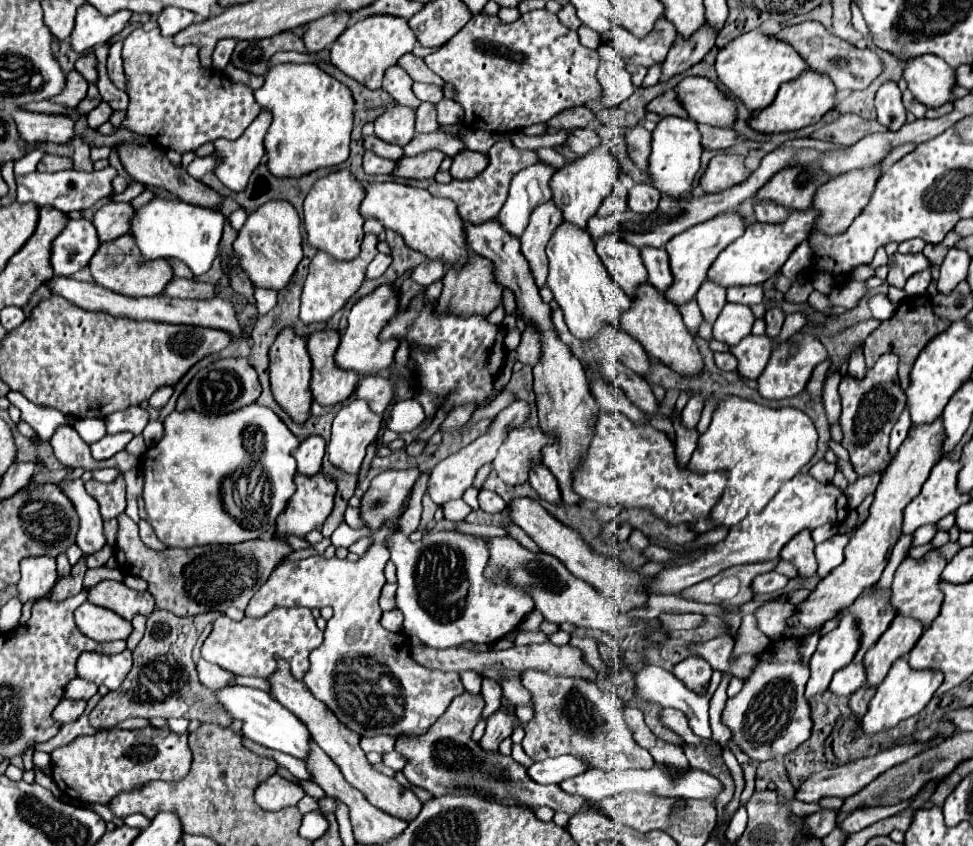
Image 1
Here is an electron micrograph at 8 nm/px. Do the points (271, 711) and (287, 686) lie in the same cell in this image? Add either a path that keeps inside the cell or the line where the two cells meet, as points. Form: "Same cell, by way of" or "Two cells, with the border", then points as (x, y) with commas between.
Two cells, with the border (270, 692), (270, 695), (278, 703), (288, 708), (307, 726), (309, 732), (312, 733), (311, 738)

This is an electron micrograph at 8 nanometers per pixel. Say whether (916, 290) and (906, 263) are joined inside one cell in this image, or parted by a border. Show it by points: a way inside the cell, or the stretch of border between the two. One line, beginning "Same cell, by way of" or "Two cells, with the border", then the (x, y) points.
Two cells, with the border (904, 289), (907, 280), (913, 274), (916, 274), (921, 270), (929, 269)

